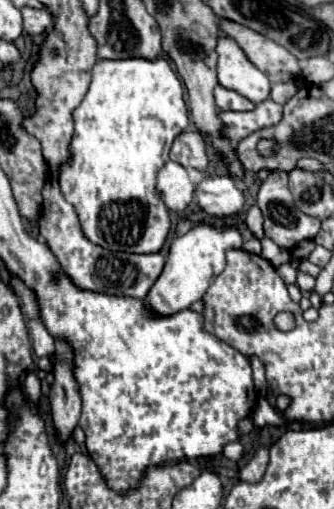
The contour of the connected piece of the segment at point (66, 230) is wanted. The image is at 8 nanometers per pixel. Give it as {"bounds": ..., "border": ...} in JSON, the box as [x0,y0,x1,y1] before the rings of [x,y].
{"bounds":[39,179,165,299],"border":[[[47,179],[47,187],[43,187],[43,209],[39,219],[39,233],[45,237],[48,247],[65,273],[73,279],[73,283],[77,283],[83,289],[145,299],[165,265],[165,257],[161,253],[127,255],[127,253],[113,253],[91,243],[81,233],[75,209],[61,195],[57,179]]]}

